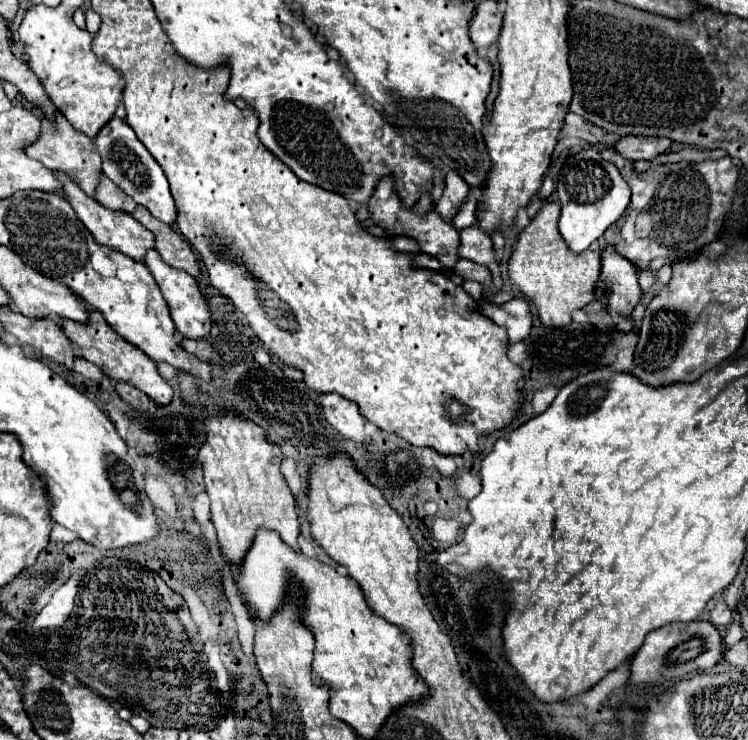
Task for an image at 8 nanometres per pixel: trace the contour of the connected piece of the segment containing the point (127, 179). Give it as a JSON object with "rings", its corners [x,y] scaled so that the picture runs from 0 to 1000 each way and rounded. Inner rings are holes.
{"rings":[[[152,157],[126,186],[126,197],[128,205],[136,214],[136,232],[152,246],[158,249],[171,265],[176,265],[184,276],[195,278],[206,295],[230,303],[235,295],[235,278],[233,270],[227,265],[227,254],[225,254],[225,243],[217,232],[217,227],[211,224],[211,219],[203,214],[203,208],[193,200],[193,195],[184,189],[184,184],[179,181],[179,176],[160,162],[158,157]]]}

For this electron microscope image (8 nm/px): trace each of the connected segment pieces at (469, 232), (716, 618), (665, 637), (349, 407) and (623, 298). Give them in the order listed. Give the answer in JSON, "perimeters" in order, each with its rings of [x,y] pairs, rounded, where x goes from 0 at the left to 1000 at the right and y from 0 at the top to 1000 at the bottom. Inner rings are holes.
{"perimeters":[[[[636,305],[615,311],[615,346],[652,359],[658,373],[660,373],[660,392],[671,389],[668,365],[666,365],[660,335],[658,335],[658,324],[650,316],[644,316]]],[[[957,808],[955,822],[949,824],[949,841],[955,846],[971,846],[979,841],[979,824],[976,819],[968,814],[968,808]]],[[[928,838],[925,843],[896,843],[877,854],[869,854],[858,876],[850,881],[842,897],[840,922],[850,930],[864,930],[866,924],[885,924],[912,919],[920,911],[933,911],[949,905],[965,886],[965,859],[944,838]]],[[[430,532],[430,549],[436,568],[465,595],[489,603],[495,592],[487,586],[487,562],[481,562],[479,546],[455,538],[452,532]]],[[[807,335],[805,368],[797,381],[794,397],[797,405],[802,405],[810,414],[813,424],[842,432],[858,400],[850,359],[834,346],[829,346],[824,338]]]]}

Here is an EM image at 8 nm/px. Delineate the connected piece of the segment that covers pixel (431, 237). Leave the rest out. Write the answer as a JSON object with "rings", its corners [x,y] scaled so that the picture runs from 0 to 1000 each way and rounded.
{"rings":[[[511,238],[511,243],[503,249],[503,254],[492,270],[492,286],[495,286],[495,300],[508,305],[511,311],[516,311],[521,316],[537,316],[537,319],[553,322],[564,341],[586,349],[599,362],[604,362],[610,357],[610,351],[612,351],[612,311],[602,300],[596,300],[583,286],[580,278],[567,289],[556,286],[556,278],[540,278],[535,262],[529,259],[527,238]]]}

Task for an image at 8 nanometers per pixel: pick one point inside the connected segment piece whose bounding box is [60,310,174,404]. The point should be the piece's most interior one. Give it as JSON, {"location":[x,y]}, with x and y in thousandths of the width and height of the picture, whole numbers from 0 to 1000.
{"location":[126,459]}

